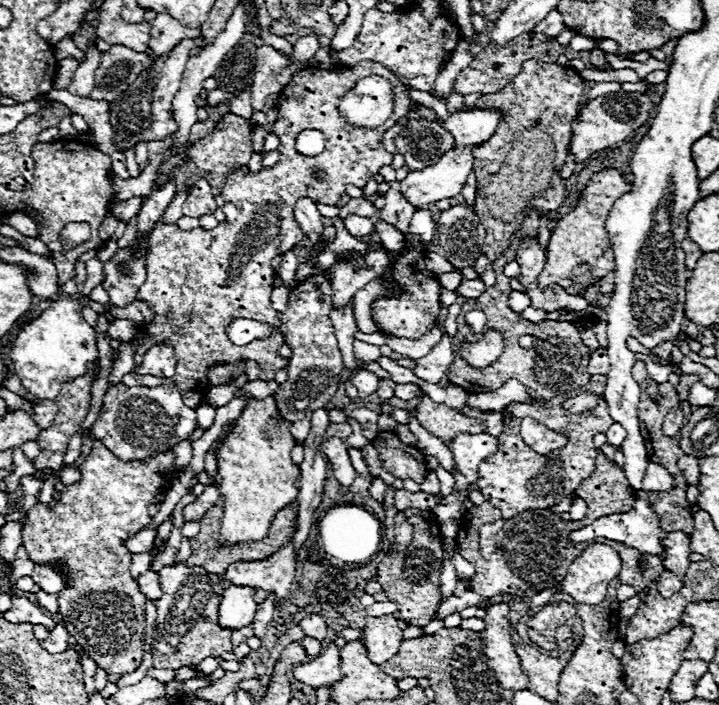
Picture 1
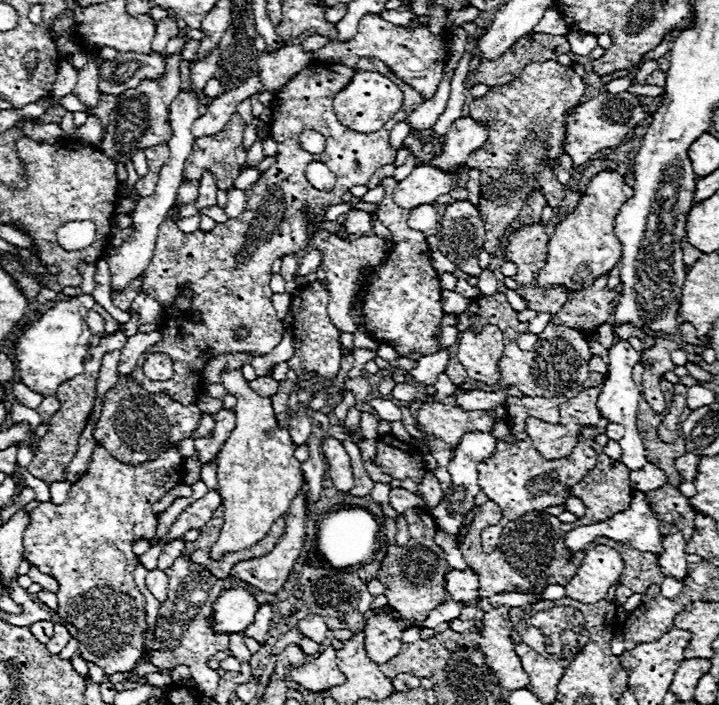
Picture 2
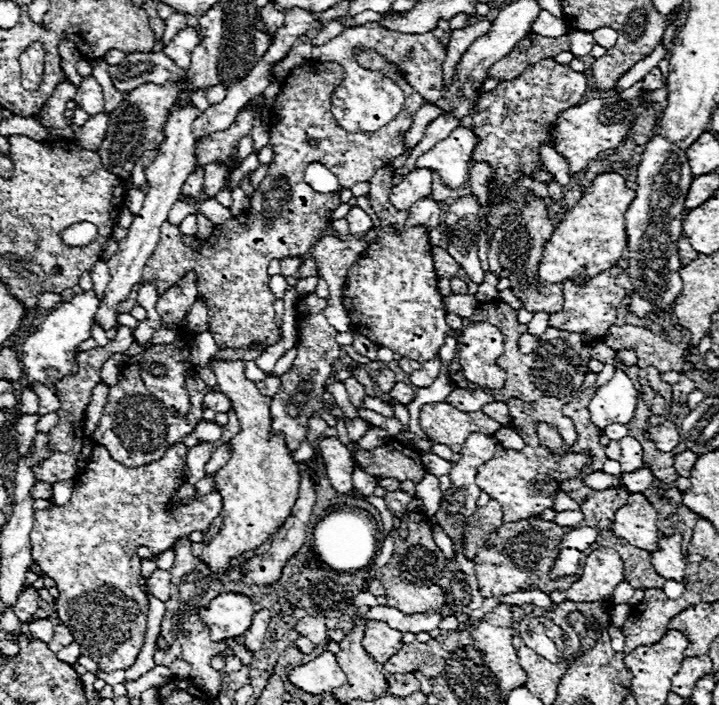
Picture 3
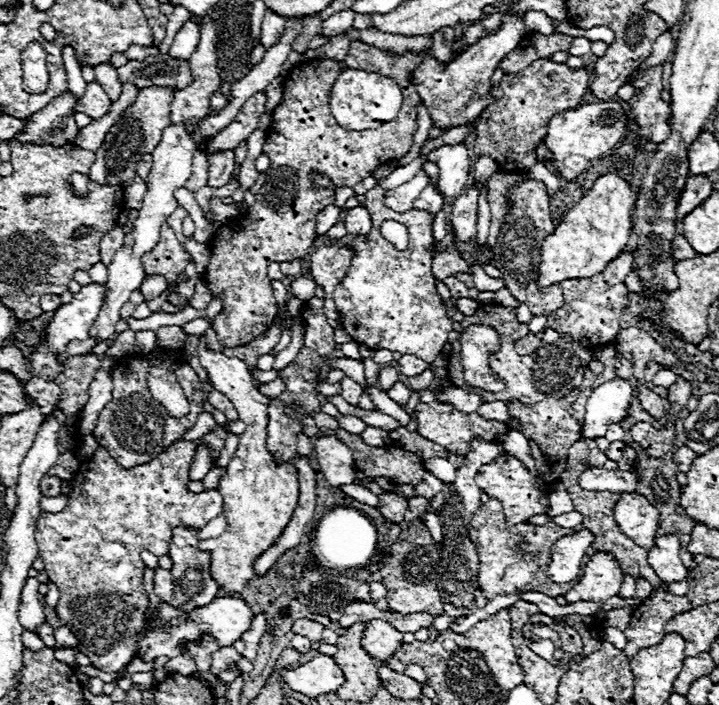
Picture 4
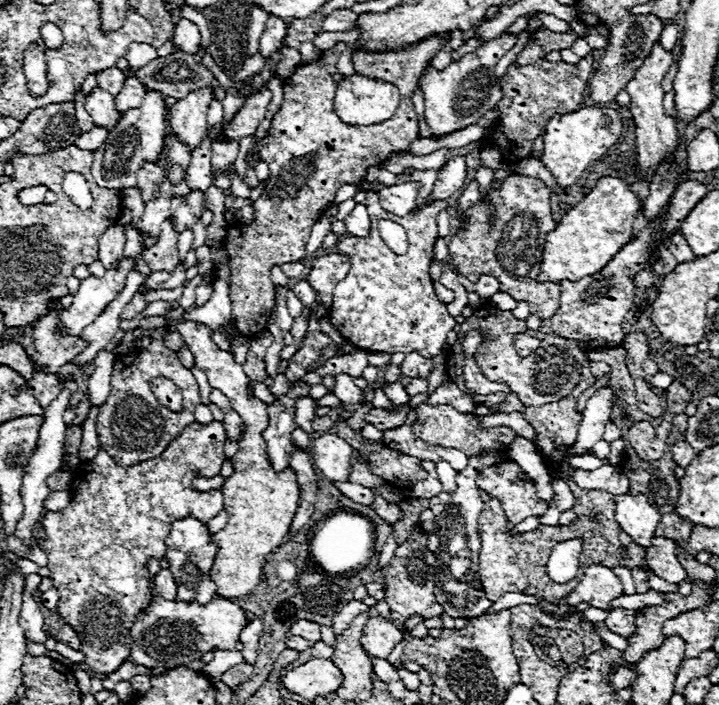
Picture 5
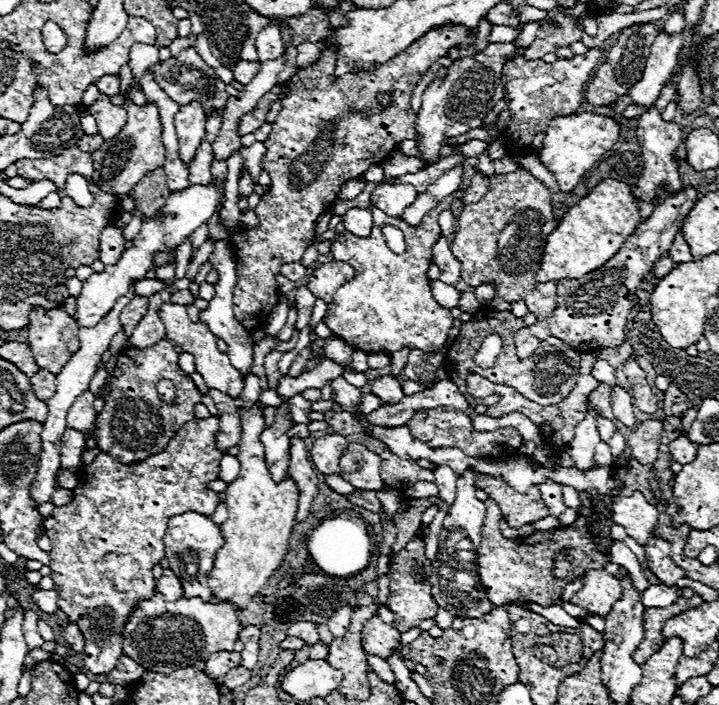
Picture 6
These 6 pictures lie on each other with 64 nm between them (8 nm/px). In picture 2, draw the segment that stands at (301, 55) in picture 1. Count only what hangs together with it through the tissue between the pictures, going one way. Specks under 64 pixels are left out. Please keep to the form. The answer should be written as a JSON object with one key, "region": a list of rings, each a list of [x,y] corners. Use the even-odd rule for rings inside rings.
{"region":[[[314,34],[314,36],[310,36],[310,38],[306,38],[304,42],[302,42],[302,46],[308,50],[308,52],[316,52],[318,48],[322,48],[324,44],[328,44],[330,42],[330,38],[328,36],[322,36],[322,34]]]}

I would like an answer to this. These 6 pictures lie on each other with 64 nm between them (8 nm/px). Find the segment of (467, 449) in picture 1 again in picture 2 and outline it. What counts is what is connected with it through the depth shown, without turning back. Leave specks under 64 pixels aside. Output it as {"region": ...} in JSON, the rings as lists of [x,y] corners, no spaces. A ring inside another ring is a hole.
{"region":[[[468,432],[468,436],[462,436],[460,446],[454,448],[454,458],[448,464],[448,472],[452,476],[452,488],[448,490],[448,494],[440,500],[440,504],[436,506],[436,510],[432,510],[432,518],[436,520],[436,526],[440,530],[444,530],[446,534],[454,534],[458,536],[460,528],[464,526],[464,518],[466,514],[474,508],[474,498],[480,492],[478,486],[478,464],[484,462],[486,458],[490,458],[496,450],[496,438],[488,432]]]}

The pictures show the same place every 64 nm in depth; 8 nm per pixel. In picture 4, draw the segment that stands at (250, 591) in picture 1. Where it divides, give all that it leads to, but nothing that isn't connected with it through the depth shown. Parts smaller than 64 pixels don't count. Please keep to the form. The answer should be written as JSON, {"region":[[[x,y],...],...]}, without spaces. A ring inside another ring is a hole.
{"region":[[[232,596],[214,598],[208,606],[198,606],[190,614],[186,614],[182,608],[170,606],[168,602],[160,602],[154,614],[156,618],[146,618],[144,636],[138,640],[136,656],[140,656],[144,662],[154,662],[160,656],[166,656],[166,658],[182,656],[184,654],[182,644],[196,642],[204,634],[210,634],[220,646],[232,646],[236,640],[240,640],[244,630],[250,628],[250,622],[254,616],[250,606],[244,600],[232,598]]]}

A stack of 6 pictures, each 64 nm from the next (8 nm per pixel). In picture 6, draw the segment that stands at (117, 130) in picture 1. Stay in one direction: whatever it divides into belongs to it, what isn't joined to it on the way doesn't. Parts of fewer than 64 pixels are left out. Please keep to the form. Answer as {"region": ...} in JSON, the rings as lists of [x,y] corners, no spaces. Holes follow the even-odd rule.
{"region":[[[130,102],[124,108],[128,112],[124,130],[112,140],[104,140],[104,144],[96,152],[92,152],[92,160],[94,160],[92,182],[102,192],[110,192],[114,196],[128,194],[144,178],[144,172],[162,168],[166,160],[166,150],[162,144],[162,122],[160,122],[156,104],[136,106]]]}

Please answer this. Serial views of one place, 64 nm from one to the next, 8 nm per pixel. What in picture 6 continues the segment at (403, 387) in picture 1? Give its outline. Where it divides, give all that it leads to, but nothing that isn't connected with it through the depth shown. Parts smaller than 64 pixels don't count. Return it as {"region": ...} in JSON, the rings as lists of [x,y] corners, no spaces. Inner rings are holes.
{"region":[[[386,374],[386,376],[380,376],[372,382],[372,394],[376,394],[382,402],[388,402],[388,400],[400,400],[400,396],[404,396],[402,392],[402,386],[400,382]]]}

